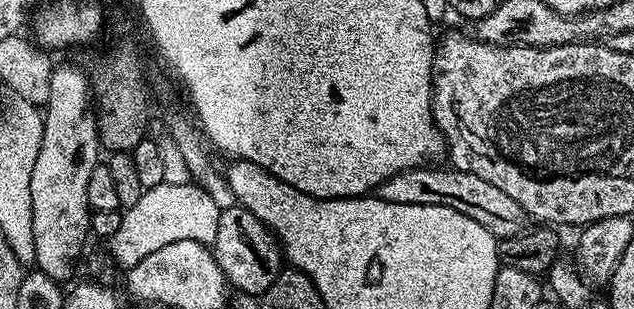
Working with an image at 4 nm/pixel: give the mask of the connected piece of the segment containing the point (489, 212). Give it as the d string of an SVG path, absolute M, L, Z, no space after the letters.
M428 164L416 166L390 176L390 180L376 187L375 197L390 204L430 204L434 208L454 208L454 212L462 212L462 216L470 216L470 220L482 224L482 228L489 230L497 240L524 233L525 212L516 201L506 196L506 192L502 192L502 188L490 184L490 180L482 180L482 176L474 176L474 172L462 172L455 168L431 170L430 167Z

